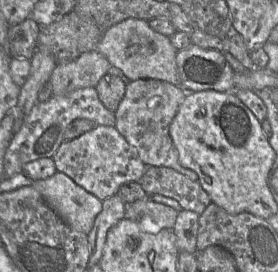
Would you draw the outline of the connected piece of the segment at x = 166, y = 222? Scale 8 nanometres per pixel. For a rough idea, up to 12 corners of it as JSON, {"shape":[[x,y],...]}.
{"shape":[[149,198],[126,203],[125,218],[149,233],[173,230],[178,212]]}

